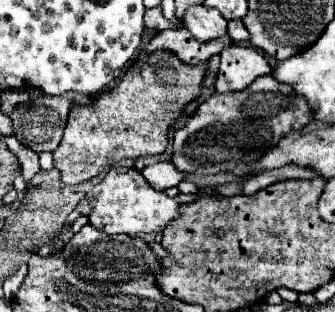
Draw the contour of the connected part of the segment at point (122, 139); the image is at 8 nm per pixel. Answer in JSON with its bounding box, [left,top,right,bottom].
[53,50,207,184]

